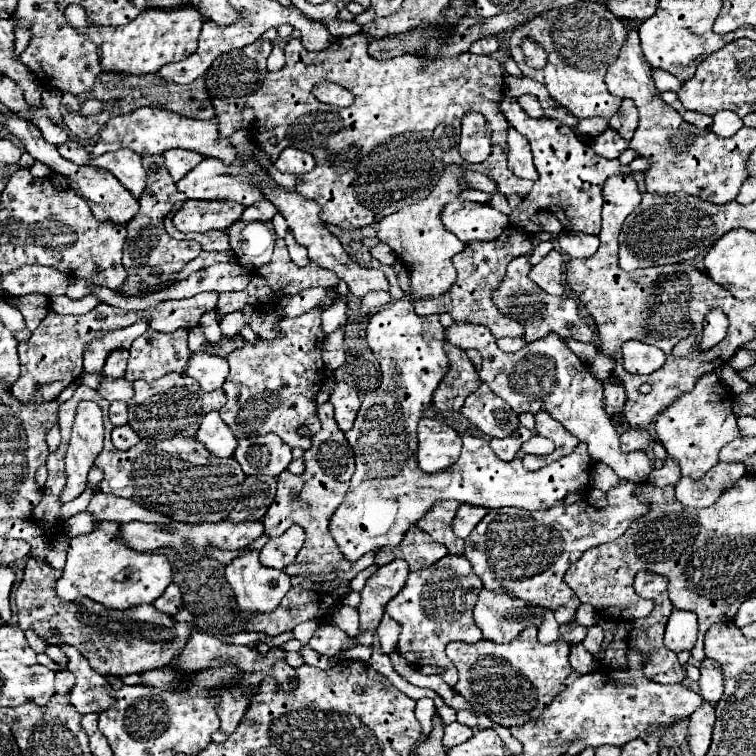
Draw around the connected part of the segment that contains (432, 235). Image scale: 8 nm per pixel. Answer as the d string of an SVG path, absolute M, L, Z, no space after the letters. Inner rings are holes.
M452 164L444 170L442 178L438 180L438 186L434 186L432 194L426 200L420 200L408 208L402 208L400 212L386 216L376 224L378 240L388 244L396 252L398 260L410 270L410 286L414 296L440 296L448 292L448 288L455 283L457 272L452 265L452 256L462 252L466 246L462 240L452 236L452 232L448 232L442 224L438 224L438 220L444 204L448 200L458 198L458 194L468 188L470 186L464 180L464 170ZM418 276L434 278L434 280L418 280Z

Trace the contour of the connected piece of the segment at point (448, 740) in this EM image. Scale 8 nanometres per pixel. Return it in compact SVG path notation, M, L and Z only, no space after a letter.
M454 722L454 724L448 724L446 726L446 732L444 732L444 740L442 742L444 742L444 748L452 748L452 746L458 746L458 744L466 742L472 736L474 736L474 730L472 728Z

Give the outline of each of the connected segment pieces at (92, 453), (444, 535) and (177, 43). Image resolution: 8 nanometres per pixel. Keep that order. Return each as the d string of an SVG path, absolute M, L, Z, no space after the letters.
M94 402L80 404L76 412L76 422L72 430L72 440L65 455L66 488L60 496L62 502L70 502L78 498L86 488L86 476L92 468L96 456L102 452L104 442L104 426L102 426L102 410Z
M442 500L418 524L420 530L428 532L438 544L446 546L450 556L464 556L464 540L460 540L452 532L452 520L454 520L458 508L460 508L460 502L456 502L456 500Z
M148 8L124 28L102 28L102 70L136 76L158 72L164 64L180 62L196 52L200 28L202 16L194 8L176 8L174 12L160 12L160 8Z

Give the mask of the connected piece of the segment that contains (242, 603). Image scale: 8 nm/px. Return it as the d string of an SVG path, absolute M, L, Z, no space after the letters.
M244 550L238 558L234 558L226 566L226 580L236 594L238 606L242 610L248 610L248 612L270 612L270 610L274 610L280 604L280 600L286 596L286 592L290 590L290 580L284 572L272 570L272 568L266 568L260 564L258 550Z

